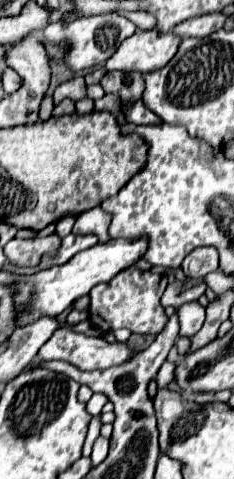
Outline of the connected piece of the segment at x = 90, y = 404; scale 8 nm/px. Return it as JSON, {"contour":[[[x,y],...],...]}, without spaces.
{"contour":[[[94,394],[94,396],[86,402],[86,412],[92,414],[92,416],[98,416],[100,410],[102,410],[102,406],[104,406],[106,402],[108,402],[106,396],[98,396],[98,394]]]}

